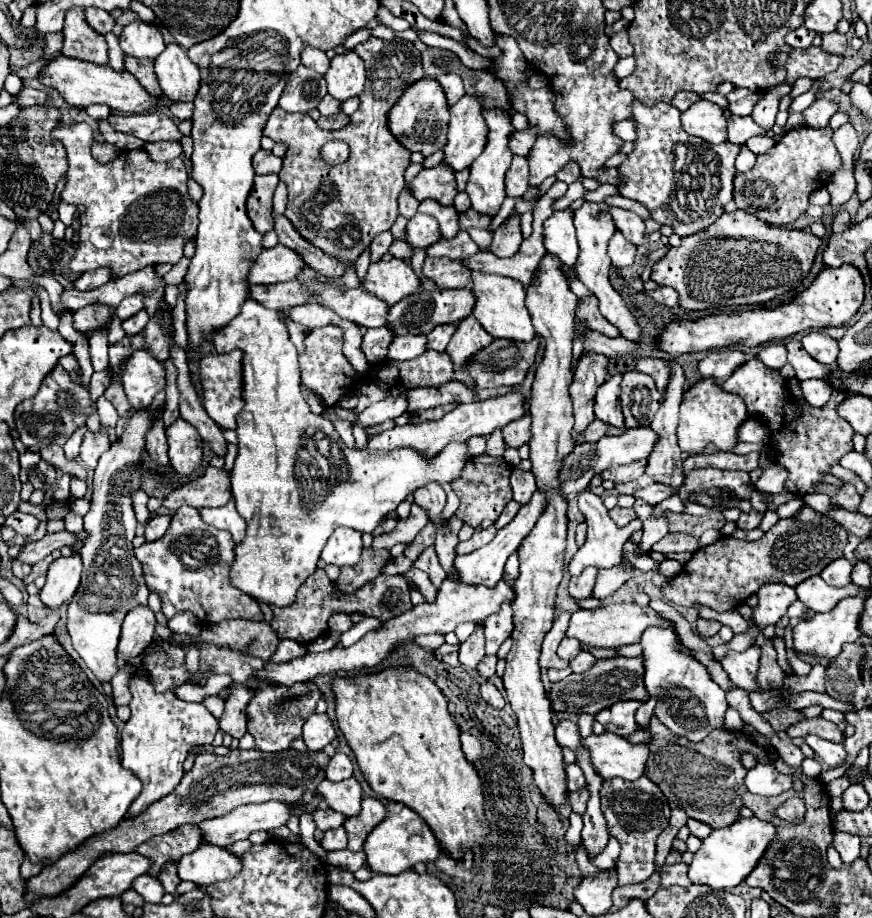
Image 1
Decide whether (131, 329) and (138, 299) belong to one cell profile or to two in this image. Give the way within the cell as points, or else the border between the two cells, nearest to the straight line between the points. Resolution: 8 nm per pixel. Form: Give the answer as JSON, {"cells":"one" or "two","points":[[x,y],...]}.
{"cells":"two","points":[[122,322],[129,320],[130,318],[132,318],[132,316],[135,316],[138,312],[141,312],[143,309],[145,309]]}

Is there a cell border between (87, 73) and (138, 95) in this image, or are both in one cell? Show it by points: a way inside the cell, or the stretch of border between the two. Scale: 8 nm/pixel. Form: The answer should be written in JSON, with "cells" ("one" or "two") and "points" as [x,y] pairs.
{"cells":"one","points":[[110,89]]}

